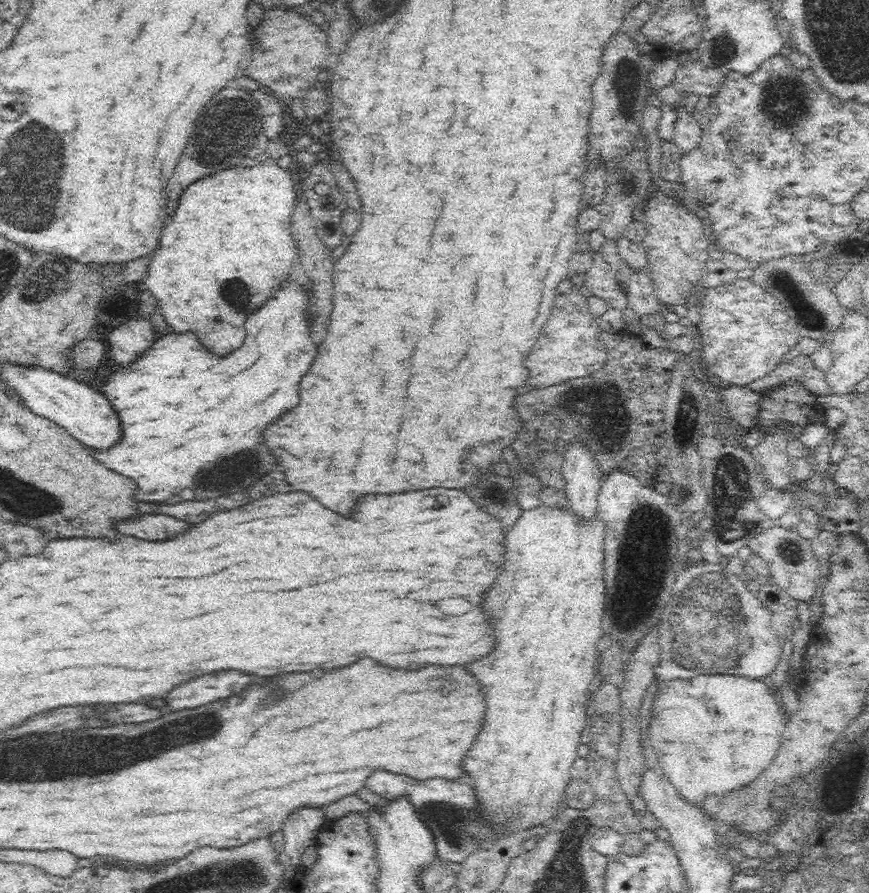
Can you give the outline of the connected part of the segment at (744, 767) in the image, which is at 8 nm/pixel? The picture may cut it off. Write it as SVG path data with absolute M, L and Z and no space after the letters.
M696 674L692 680L674 679L674 682L658 686L651 706L649 730L652 736L648 737L660 758L658 770L667 776L681 796L694 803L710 792L724 794L736 790L764 772L778 754L785 723L783 706L764 682L733 674Z

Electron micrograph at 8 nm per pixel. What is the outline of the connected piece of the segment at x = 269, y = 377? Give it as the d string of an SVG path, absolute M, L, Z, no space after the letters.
M286 284L260 312L256 312L256 316L252 316L252 320L248 320L244 346L232 352L228 360L204 352L192 334L168 334L156 340L130 366L108 370L98 392L114 408L122 436L110 448L90 448L90 452L110 470L134 480L138 488L134 500L156 504L204 500L244 490L272 470L272 456L268 456L268 448L260 444L260 428L296 404L300 378L308 372L308 364L312 364L312 356L316 354L304 320L308 302L304 292L294 286L296 284Z

